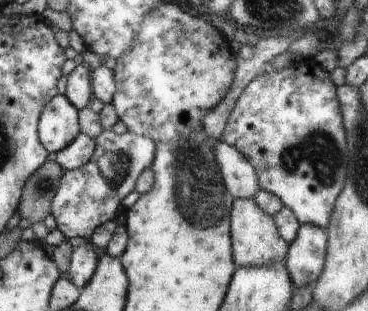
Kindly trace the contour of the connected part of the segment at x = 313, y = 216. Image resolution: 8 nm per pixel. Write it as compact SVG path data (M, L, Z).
M305 57L303 61L294 60L283 72L267 68L255 80L251 80L237 98L220 139L222 143L237 148L249 160L257 172L261 190L278 196L284 207L295 214L300 224L311 224L323 229L327 228L335 202L343 190L349 160L337 87L329 77L329 72L319 63Z

